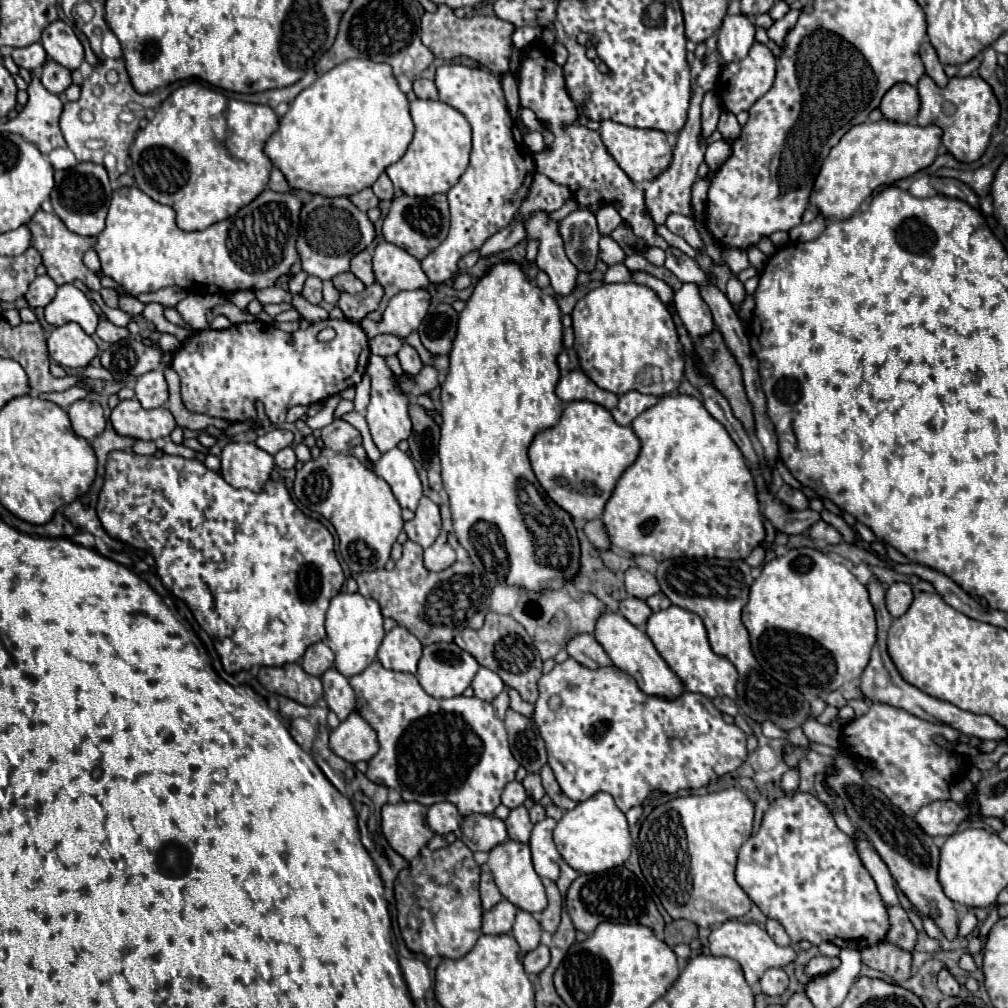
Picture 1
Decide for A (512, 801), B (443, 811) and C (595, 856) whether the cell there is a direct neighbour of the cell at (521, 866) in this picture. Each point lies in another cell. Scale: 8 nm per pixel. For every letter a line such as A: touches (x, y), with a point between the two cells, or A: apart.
A: apart
B: apart
C: apart

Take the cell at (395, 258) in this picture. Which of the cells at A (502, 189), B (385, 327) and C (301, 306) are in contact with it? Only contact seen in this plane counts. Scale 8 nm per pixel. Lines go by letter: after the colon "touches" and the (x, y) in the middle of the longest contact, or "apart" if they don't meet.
A: touches (425, 273)
B: touches (388, 302)
C: apart

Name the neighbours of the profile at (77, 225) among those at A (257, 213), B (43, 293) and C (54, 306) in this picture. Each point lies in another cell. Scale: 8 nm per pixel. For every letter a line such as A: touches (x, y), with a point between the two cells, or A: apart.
A: touches (106, 213)
B: apart
C: apart

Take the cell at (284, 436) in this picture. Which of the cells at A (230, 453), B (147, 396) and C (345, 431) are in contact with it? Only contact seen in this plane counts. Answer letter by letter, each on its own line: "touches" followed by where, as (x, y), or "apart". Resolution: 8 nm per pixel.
A: touches (263, 449)
B: apart
C: apart

